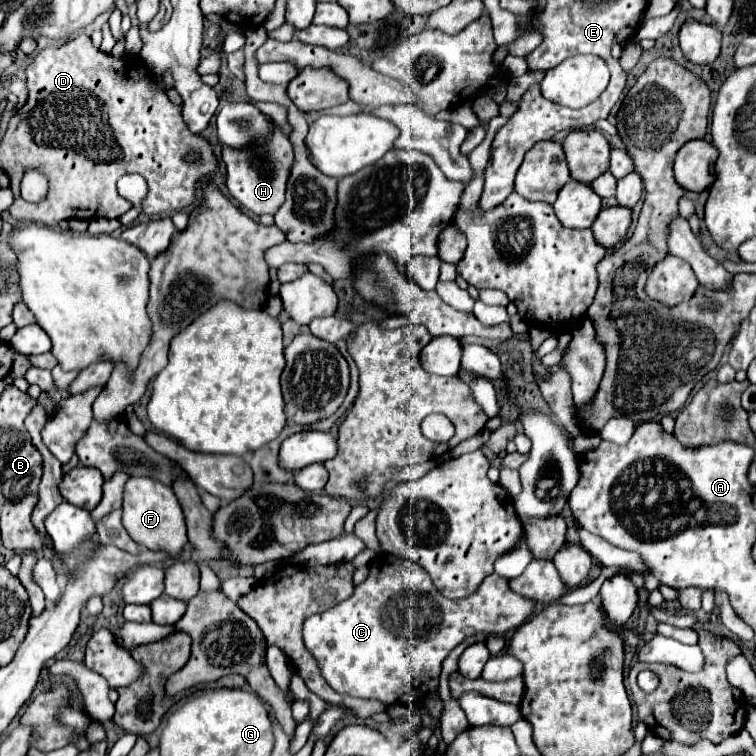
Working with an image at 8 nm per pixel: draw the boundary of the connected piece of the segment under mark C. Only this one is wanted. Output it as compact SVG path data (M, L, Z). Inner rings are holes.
M380 554L368 564L368 568L368 578L354 588L354 594L348 600L332 606L332 610L310 616L303 625L304 644L316 658L320 674L336 692L346 696L374 698L388 706L396 702L410 705L415 702L414 696L411 695L409 701L402 700L408 699L410 692L406 692L406 688L411 688L419 691L417 698L430 712L430 716L440 718L444 704L434 696L438 695L442 660L450 654L450 650L456 648L464 638L478 632L506 634L534 614L536 602L514 594L508 588L508 580L498 574L490 574L488 578L484 578L476 594L470 594L466 600L448 600L436 590L428 572L422 566L416 566L416 562L408 562L406 558L400 558L396 554Z

